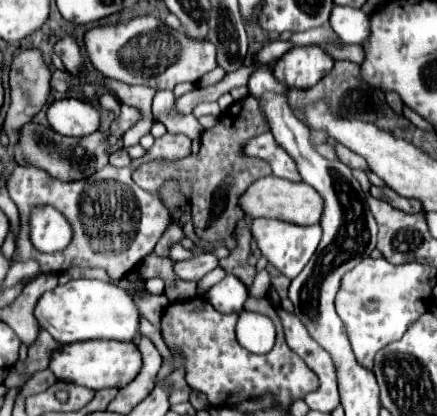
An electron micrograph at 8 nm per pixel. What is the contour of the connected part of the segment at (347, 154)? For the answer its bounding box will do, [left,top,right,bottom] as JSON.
[334,142,370,172]

